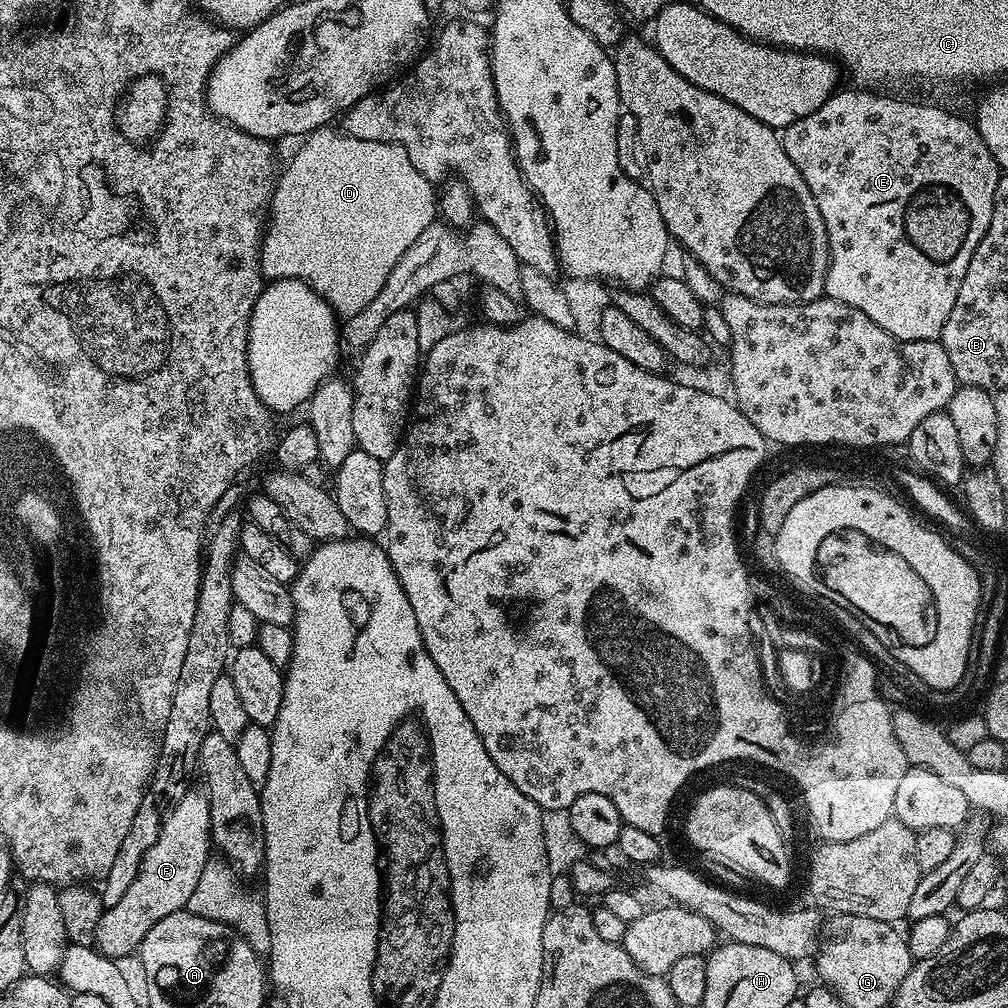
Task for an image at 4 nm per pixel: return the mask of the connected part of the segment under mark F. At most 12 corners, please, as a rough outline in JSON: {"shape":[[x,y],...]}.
{"shape":[[207,791],[172,805],[138,874],[97,922],[121,958],[183,912],[213,851]]}

